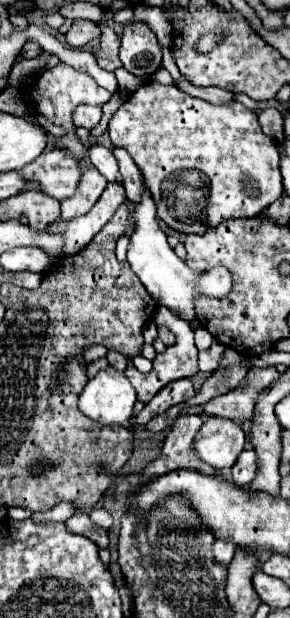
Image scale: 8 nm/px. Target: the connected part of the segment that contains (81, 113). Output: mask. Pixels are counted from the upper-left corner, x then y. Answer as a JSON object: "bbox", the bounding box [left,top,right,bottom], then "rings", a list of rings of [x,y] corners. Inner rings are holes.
{"bbox":[72,105,102,129],"rings":[[[80,105],[76,107],[74,115],[72,115],[72,121],[74,121],[74,127],[84,127],[84,129],[94,129],[98,125],[102,117],[102,109],[100,107],[90,107],[90,105]]]}

